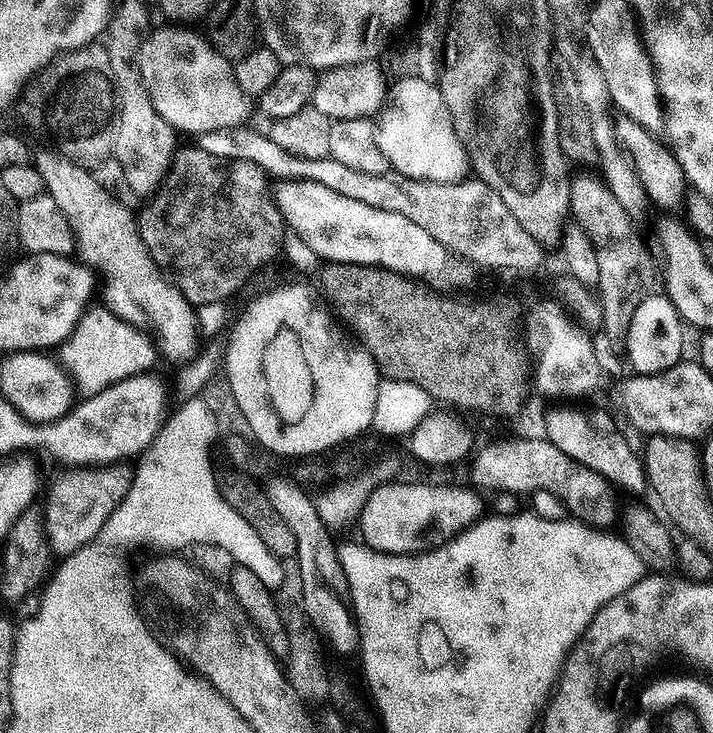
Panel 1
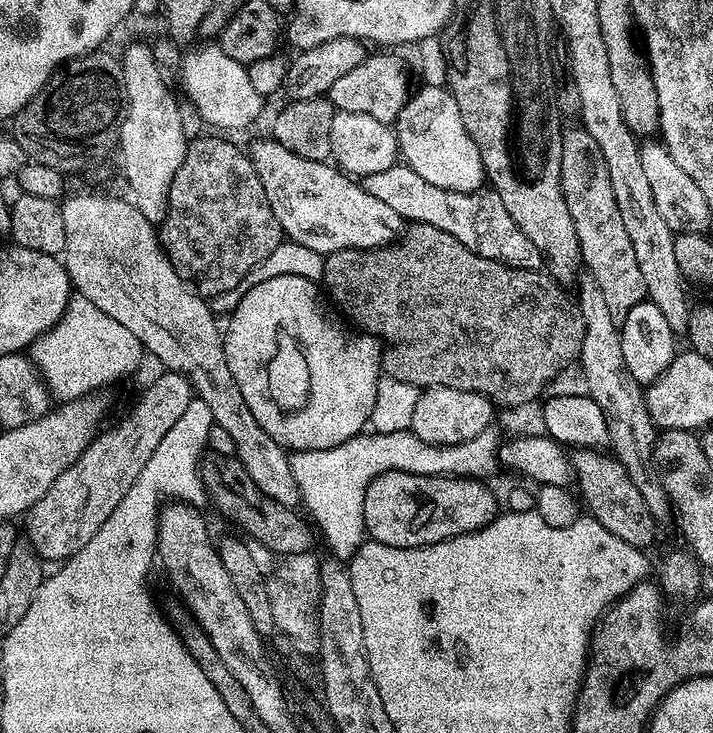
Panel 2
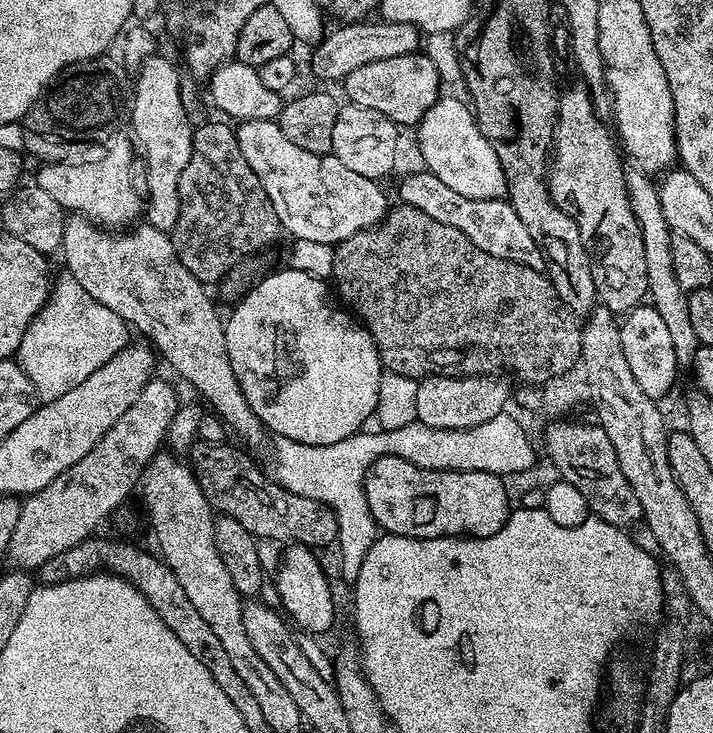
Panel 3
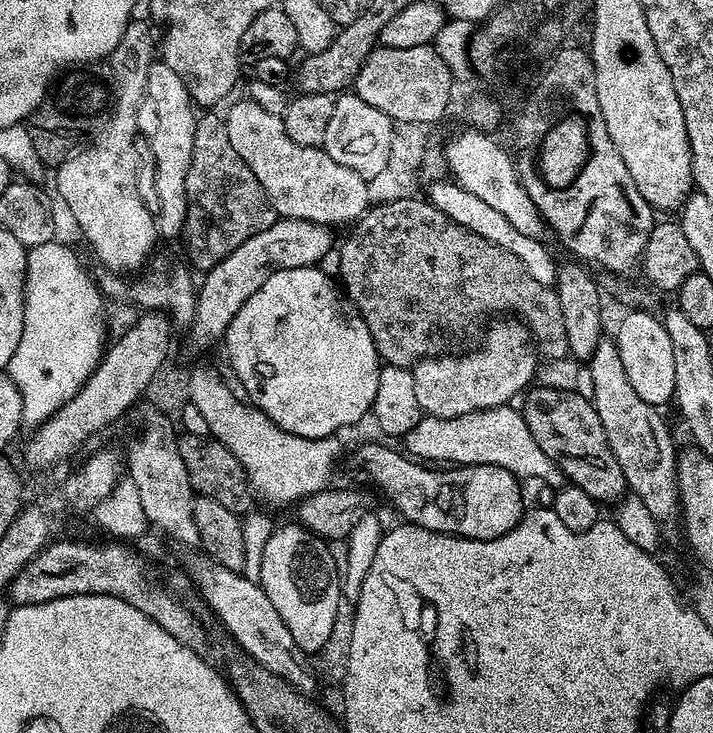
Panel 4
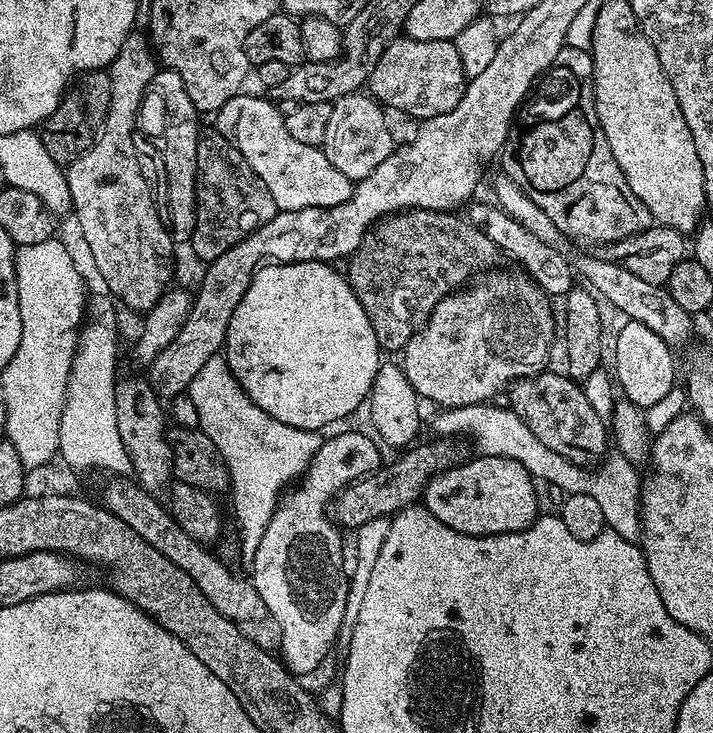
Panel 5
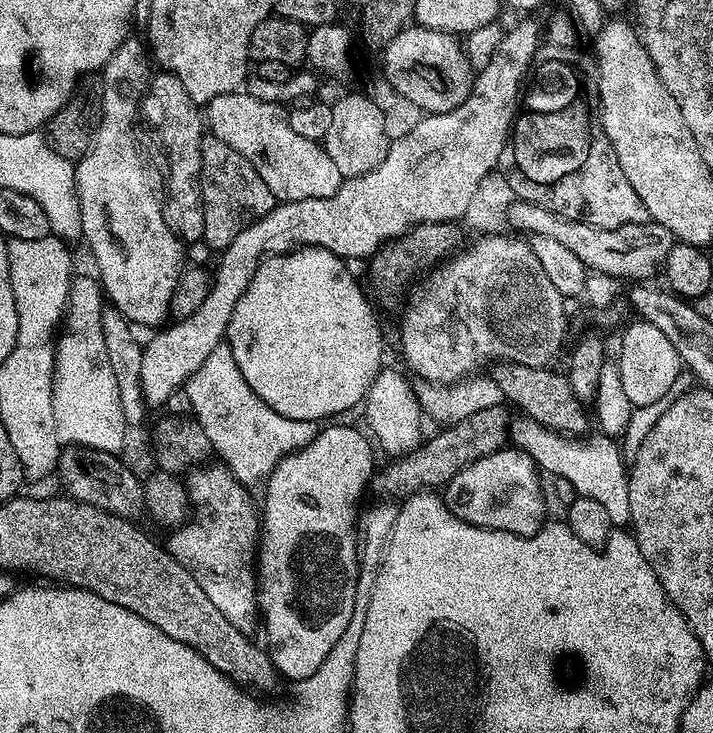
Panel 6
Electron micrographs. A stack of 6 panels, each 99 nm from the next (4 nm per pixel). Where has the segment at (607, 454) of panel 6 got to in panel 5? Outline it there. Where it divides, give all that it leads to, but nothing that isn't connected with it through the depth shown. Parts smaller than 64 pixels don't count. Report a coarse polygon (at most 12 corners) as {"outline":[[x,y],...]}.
{"outline":[[511,408],[441,409],[433,432],[468,436],[565,495],[590,494],[609,531],[640,538],[637,467],[620,453],[582,467]]}

